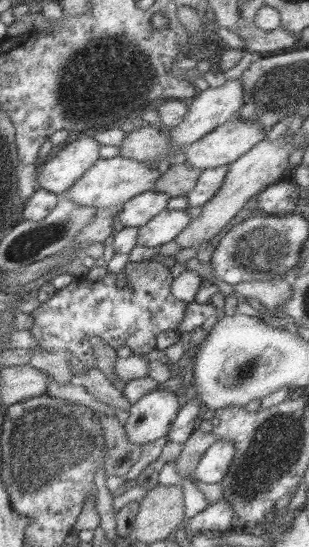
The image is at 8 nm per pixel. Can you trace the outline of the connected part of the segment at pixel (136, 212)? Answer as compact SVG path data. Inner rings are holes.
M154 189L131 197L117 212L118 221L124 227L140 227L166 208L168 196Z

